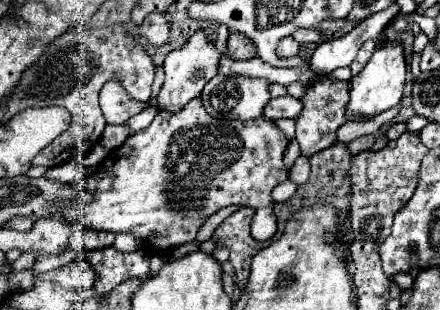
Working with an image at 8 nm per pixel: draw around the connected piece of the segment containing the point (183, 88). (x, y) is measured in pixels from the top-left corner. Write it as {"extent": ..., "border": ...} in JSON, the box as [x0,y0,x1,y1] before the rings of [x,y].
{"extent":[158,33,224,113],"border":[[[196,33],[192,35],[180,49],[170,51],[164,59],[164,85],[158,93],[158,111],[164,113],[178,113],[180,109],[184,109],[184,105],[188,105],[194,97],[198,97],[202,93],[202,87],[216,75],[216,65],[220,61],[224,53],[206,41],[204,33]]]}

